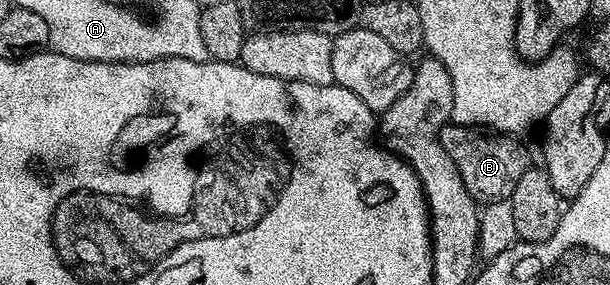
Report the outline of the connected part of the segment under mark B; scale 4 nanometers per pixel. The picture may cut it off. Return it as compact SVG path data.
M449 123L440 133L442 147L446 147L446 155L454 159L454 167L458 175L462 175L462 183L466 183L466 191L485 202L502 201L511 198L518 179L530 168L528 149L512 135L489 135L476 127Z

